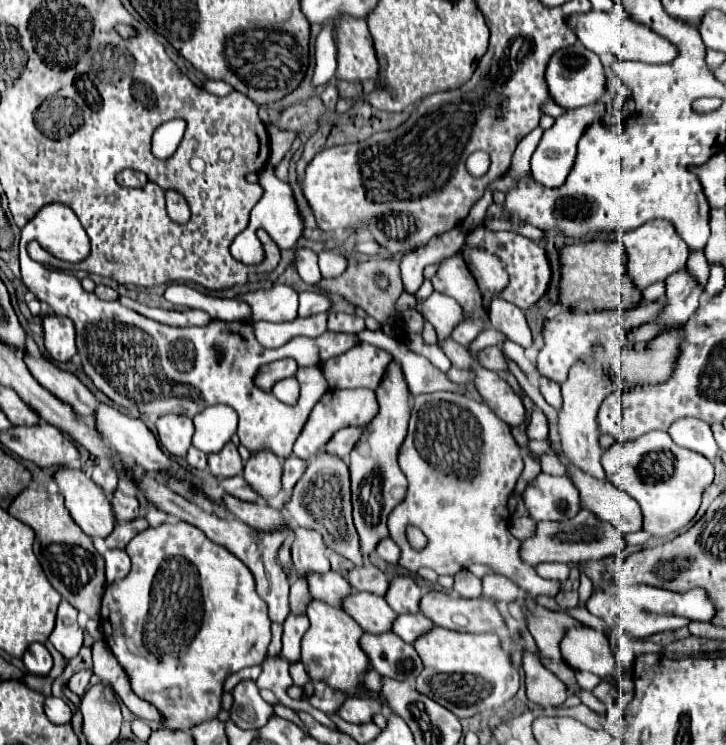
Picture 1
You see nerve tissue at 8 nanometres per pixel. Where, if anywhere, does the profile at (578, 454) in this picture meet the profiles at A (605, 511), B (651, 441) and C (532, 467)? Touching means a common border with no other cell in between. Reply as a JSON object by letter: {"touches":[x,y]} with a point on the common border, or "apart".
{"A":{"touches":[579,469]},"B":{"touches":[602,466]},"C":"apart"}

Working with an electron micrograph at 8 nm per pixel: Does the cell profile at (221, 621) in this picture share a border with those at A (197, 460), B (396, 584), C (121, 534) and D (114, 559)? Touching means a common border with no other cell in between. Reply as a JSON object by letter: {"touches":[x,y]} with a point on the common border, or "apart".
{"A":"apart","B":"apart","C":{"touches":[135,536]},"D":{"touches":[129,569]}}

